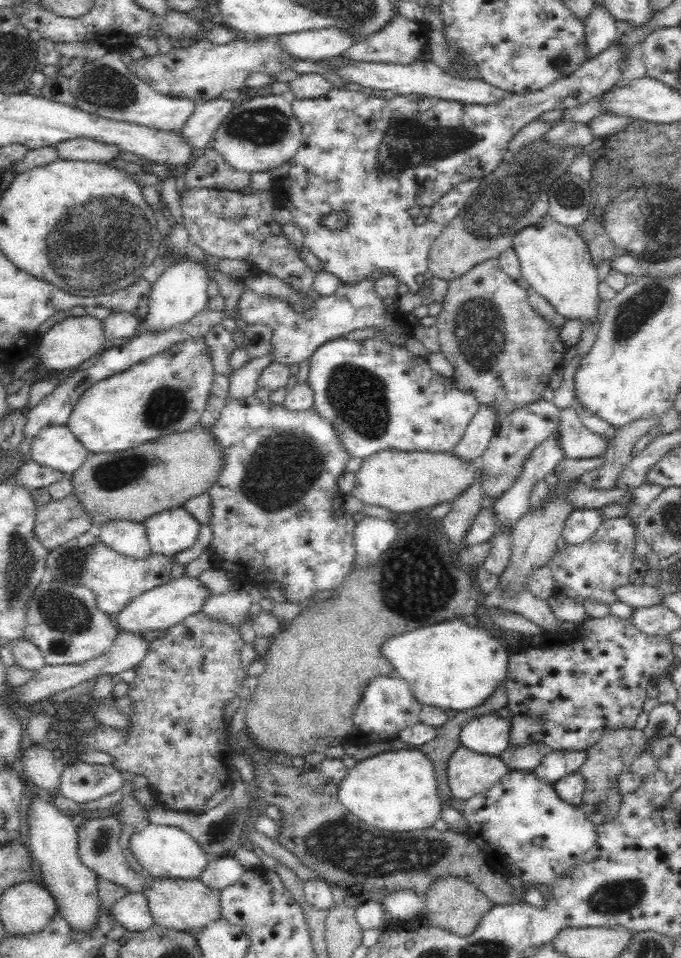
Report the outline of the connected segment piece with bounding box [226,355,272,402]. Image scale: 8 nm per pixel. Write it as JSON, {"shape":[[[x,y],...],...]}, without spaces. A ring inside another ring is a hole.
{"shape":[[[266,355],[250,359],[242,368],[233,370],[231,376],[228,377],[229,394],[226,402],[254,395],[258,389],[257,377],[259,376],[259,372],[262,372],[270,363],[272,363],[272,357]]]}

